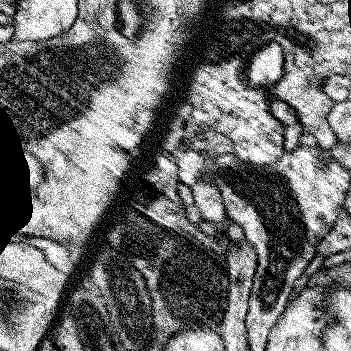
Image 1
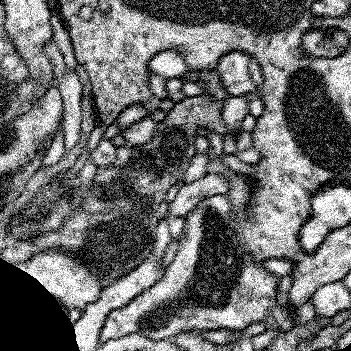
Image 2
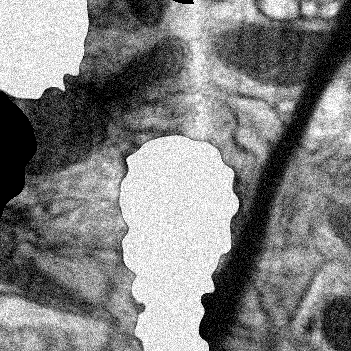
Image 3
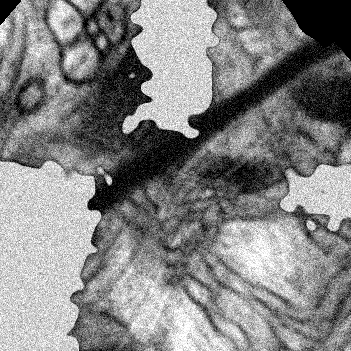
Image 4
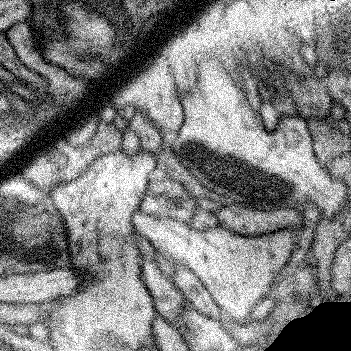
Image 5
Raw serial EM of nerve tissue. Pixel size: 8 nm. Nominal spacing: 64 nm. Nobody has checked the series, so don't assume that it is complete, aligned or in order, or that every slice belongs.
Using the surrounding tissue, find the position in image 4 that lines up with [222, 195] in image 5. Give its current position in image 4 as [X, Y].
[214, 189]

